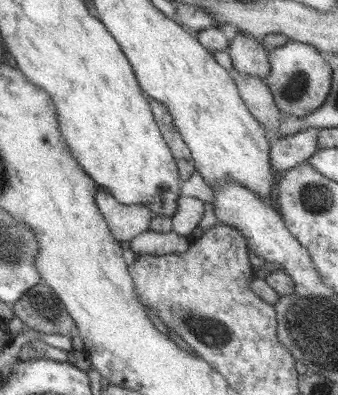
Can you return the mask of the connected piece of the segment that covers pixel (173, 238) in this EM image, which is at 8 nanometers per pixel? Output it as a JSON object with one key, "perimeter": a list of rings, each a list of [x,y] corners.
{"perimeter":[[[146,231],[130,241],[130,248],[136,253],[152,255],[182,254],[190,248],[191,240],[176,232],[158,233]]]}

